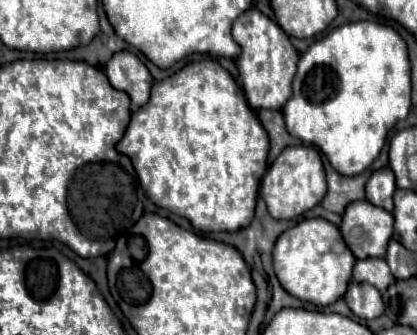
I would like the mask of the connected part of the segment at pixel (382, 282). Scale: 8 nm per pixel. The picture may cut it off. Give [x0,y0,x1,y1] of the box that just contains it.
[354,258,394,292]

